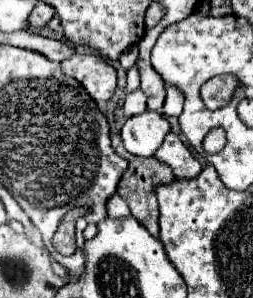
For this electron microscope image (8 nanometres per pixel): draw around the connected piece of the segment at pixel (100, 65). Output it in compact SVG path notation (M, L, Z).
M74 54L60 62L66 76L76 78L92 100L108 102L116 90L116 70L96 54Z

